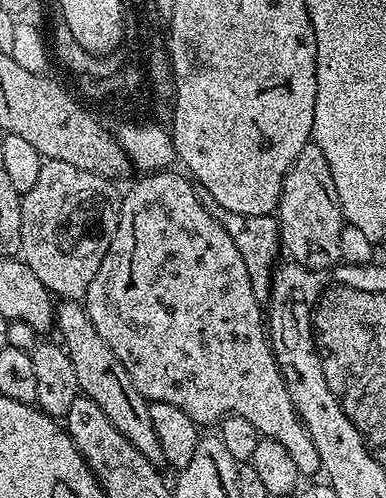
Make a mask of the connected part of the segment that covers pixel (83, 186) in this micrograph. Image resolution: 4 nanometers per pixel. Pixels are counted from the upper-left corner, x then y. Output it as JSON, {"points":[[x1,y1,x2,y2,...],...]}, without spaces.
{"points":[[46,160,40,170,40,178,36,178,36,186,22,196,20,256,32,274,36,274,36,278,40,278,40,282,44,282,44,286,55,297,81,301,88,286,92,286,92,278,96,278,96,270,100,270,100,262,104,262,104,254,108,254,108,246,112,246,112,238,122,216,122,196,114,188,117,187,111,181,88,170,80,170,80,166]]}

